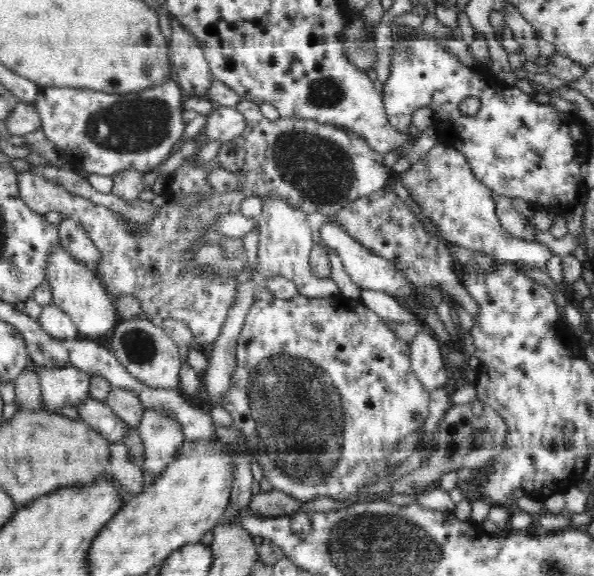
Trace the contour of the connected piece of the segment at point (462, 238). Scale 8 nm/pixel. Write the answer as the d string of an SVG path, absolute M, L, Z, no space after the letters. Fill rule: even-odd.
M441 142L408 169L393 175L408 190L418 208L430 218L440 236L446 238L446 242L475 253L481 252L496 261L519 264L519 268L528 270L538 268L546 271L548 260L554 258L554 253L542 243L518 238L518 235L499 224L494 192L476 178L466 156L458 149L447 147Z

